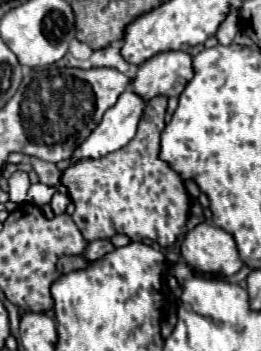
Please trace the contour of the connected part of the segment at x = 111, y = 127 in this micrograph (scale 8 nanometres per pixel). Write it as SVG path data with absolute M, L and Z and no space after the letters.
M127 89L127 91L119 97L119 101L115 103L115 107L111 107L111 109L103 115L101 123L91 131L91 135L89 135L83 143L79 143L79 145L75 147L73 155L71 155L69 159L57 163L57 165L59 165L59 171L69 169L71 165L75 165L75 163L79 163L79 161L83 161L83 159L101 159L101 157L105 157L105 155L109 155L109 153L113 153L113 151L123 149L123 147L135 137L137 123L139 123L141 115L143 115L143 107L145 107L145 101L143 101L139 95L135 95L133 91Z

